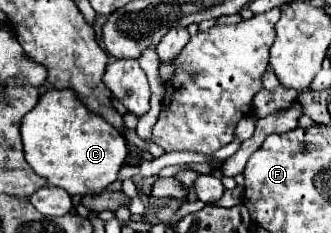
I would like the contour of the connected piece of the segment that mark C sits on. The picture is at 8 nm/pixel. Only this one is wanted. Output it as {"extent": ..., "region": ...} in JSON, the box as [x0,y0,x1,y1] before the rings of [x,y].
{"extent":[21,88,127,194],"region":[[[69,88],[63,90],[47,90],[37,106],[23,116],[21,122],[21,140],[23,140],[23,154],[27,164],[35,170],[35,174],[47,178],[51,186],[65,188],[69,194],[99,194],[111,182],[115,182],[119,168],[127,156],[125,138],[99,114],[85,108],[85,104],[77,98],[77,94]]]}

